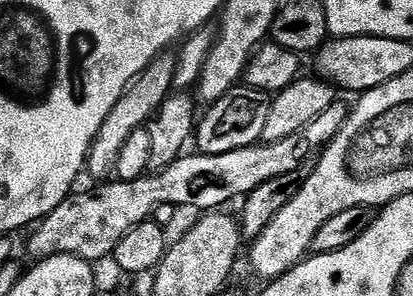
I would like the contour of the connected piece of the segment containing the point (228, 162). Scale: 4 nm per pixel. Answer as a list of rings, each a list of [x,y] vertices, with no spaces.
[[[343,102],[330,105],[322,114],[318,114],[318,118],[312,121],[307,128],[303,129],[302,135],[295,142],[255,144],[222,155],[210,156],[201,152],[195,154],[196,156],[184,154],[164,172],[145,174],[134,180],[114,180],[105,183],[106,186],[94,194],[80,197],[77,195],[60,203],[49,216],[44,217],[35,227],[34,231],[36,232],[28,242],[28,250],[34,256],[33,259],[36,260],[48,259],[54,255],[74,255],[89,262],[97,262],[96,260],[107,255],[109,257],[115,251],[121,238],[135,226],[147,221],[155,213],[156,208],[162,204],[175,204],[178,208],[190,206],[200,209],[198,210],[200,212],[223,209],[228,206],[226,204],[230,200],[243,199],[268,180],[297,171],[301,167],[299,164],[307,162],[308,156],[314,155],[313,157],[315,157],[317,154],[323,153],[324,149],[328,147],[328,143],[342,130],[349,111],[349,105],[346,106]]]

